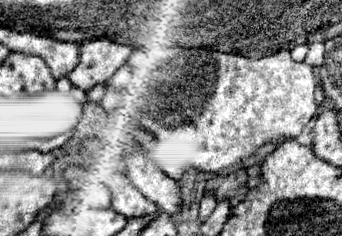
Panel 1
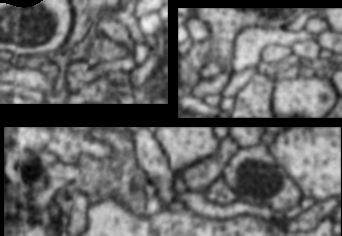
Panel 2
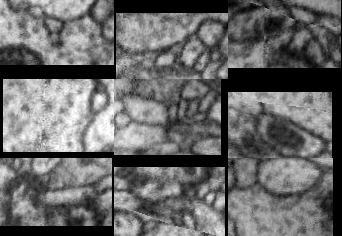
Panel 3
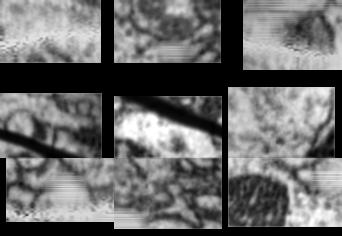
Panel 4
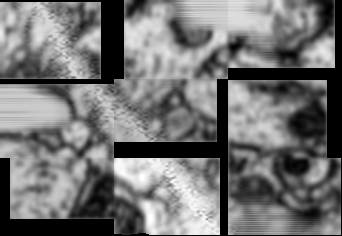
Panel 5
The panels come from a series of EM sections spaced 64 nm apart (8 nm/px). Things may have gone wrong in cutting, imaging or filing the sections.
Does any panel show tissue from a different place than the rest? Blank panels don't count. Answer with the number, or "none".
1

